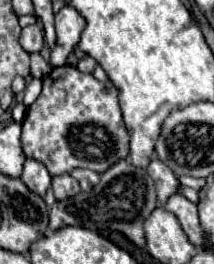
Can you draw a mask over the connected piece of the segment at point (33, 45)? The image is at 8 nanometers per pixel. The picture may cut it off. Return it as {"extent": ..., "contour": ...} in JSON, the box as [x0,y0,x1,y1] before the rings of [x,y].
{"extent":[19,24,43,54],"contour":[[[31,24],[31,26],[23,28],[23,32],[19,36],[19,44],[29,54],[41,52],[41,48],[43,48],[43,30],[41,30],[41,26],[39,24]]]}

